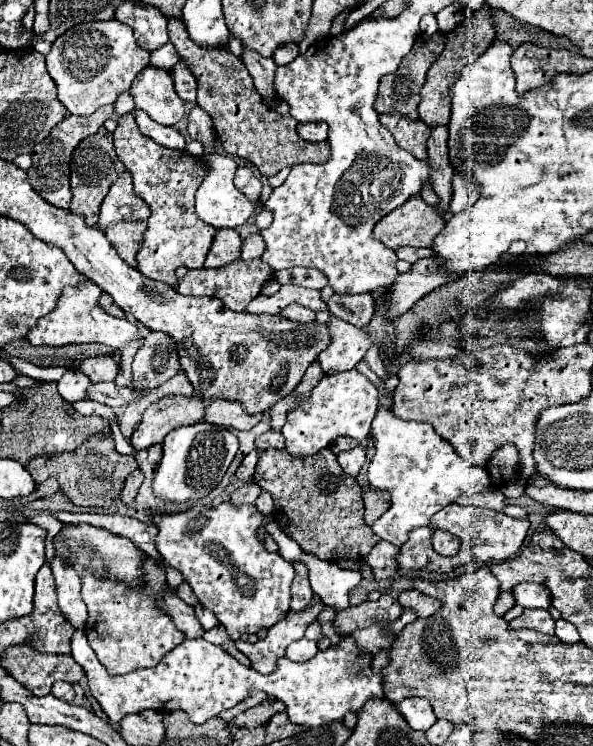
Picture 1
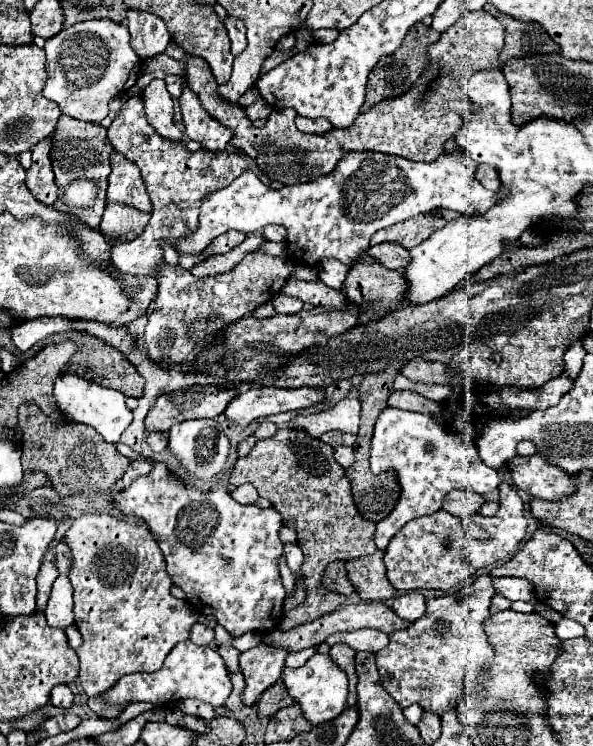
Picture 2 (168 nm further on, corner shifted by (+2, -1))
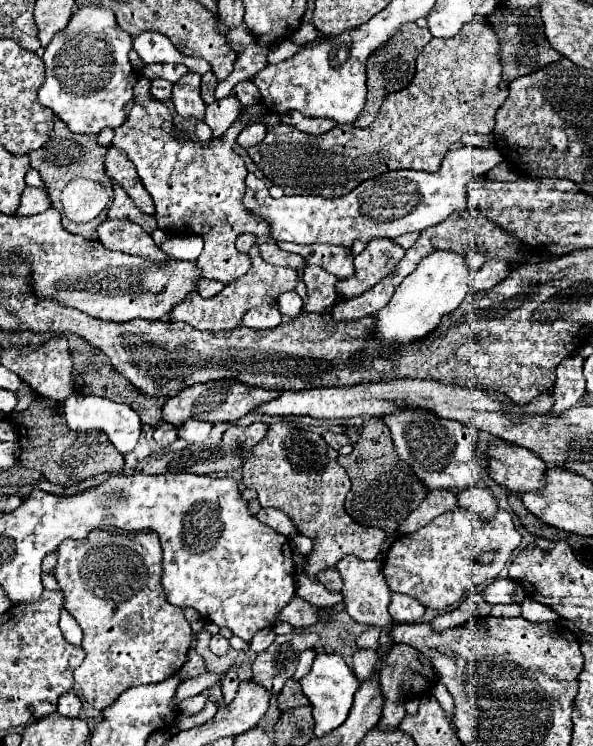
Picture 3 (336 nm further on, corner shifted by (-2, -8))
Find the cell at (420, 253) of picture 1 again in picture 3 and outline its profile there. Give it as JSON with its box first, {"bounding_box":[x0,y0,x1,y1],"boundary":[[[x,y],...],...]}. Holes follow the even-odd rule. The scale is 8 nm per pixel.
{"bounding_box":[336,239,406,299],"boundary":[[[390,239],[370,241],[366,249],[358,257],[354,257],[354,267],[356,267],[354,277],[350,277],[348,281],[338,281],[336,293],[342,299],[362,295],[378,281],[388,277],[398,265],[398,261],[404,257],[404,253],[406,251]]]}

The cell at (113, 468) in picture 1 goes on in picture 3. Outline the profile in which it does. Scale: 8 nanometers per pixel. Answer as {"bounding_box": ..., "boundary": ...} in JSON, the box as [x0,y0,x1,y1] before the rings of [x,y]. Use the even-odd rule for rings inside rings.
{"bounding_box":[16,399,124,487],"boundary":[[[36,399],[30,407],[16,417],[18,425],[18,443],[22,447],[20,463],[26,469],[40,471],[50,483],[60,487],[78,485],[100,473],[118,475],[124,467],[124,457],[116,451],[116,447],[108,441],[102,431],[72,431],[66,425],[66,419],[58,413],[62,403],[54,403],[48,399]]]}

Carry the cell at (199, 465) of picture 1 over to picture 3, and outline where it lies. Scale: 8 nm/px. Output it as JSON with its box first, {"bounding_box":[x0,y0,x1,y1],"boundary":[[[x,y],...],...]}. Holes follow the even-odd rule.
{"bounding_box":[178,419,212,447],"boundary":[[[192,419],[192,421],[186,421],[178,427],[178,437],[188,441],[194,447],[202,447],[204,441],[210,441],[210,431],[212,431],[210,423]]]}

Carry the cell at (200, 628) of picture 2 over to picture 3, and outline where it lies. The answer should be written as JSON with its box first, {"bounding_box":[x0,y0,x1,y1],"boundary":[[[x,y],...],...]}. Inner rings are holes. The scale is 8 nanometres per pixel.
{"bounding_box":[210,635,230,655],"boundary":[[[214,635],[214,637],[212,637],[212,641],[210,641],[210,651],[212,651],[212,653],[224,655],[228,649],[230,649],[228,639],[224,639],[222,635]]]}

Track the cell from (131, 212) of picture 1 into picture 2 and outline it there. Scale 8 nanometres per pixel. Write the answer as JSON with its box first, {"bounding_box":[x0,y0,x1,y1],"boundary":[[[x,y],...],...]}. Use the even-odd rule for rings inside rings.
{"bounding_box":[108,152,152,212],"boundary":[[[120,152],[110,154],[110,178],[108,178],[108,200],[128,204],[142,212],[150,212],[152,204],[140,176],[140,170]]]}

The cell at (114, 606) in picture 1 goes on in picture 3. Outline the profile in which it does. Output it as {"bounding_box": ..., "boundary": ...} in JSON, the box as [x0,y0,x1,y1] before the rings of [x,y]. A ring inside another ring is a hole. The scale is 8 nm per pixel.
{"bounding_box":[54,529,194,709],"boundary":[[[94,529],[88,533],[88,537],[62,541],[58,547],[58,565],[54,569],[54,577],[64,591],[64,607],[84,631],[82,649],[86,651],[86,657],[84,663],[74,671],[74,679],[80,685],[84,699],[96,709],[108,707],[128,687],[164,681],[176,675],[184,665],[190,643],[194,641],[194,633],[182,609],[168,603],[166,591],[160,585],[160,573],[162,547],[158,533],[154,531],[122,535],[116,531]]]}

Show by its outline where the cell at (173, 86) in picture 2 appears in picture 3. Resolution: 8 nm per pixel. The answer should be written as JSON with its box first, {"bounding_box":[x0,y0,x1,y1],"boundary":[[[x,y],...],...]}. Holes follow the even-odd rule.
{"bounding_box":[150,79,172,101],"boundary":[[[156,79],[152,81],[152,87],[150,87],[152,95],[160,101],[170,101],[172,99],[172,83],[170,81],[164,81],[164,79]]]}

